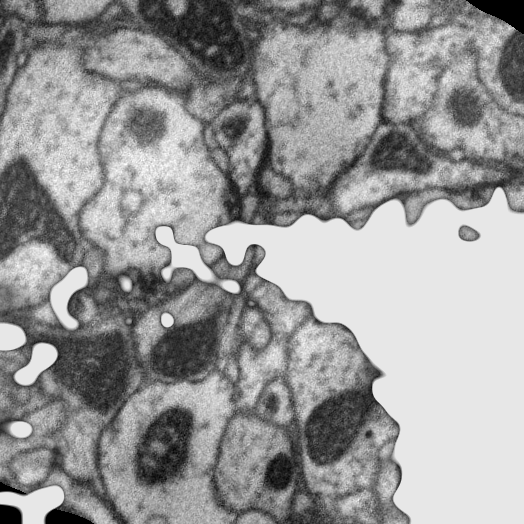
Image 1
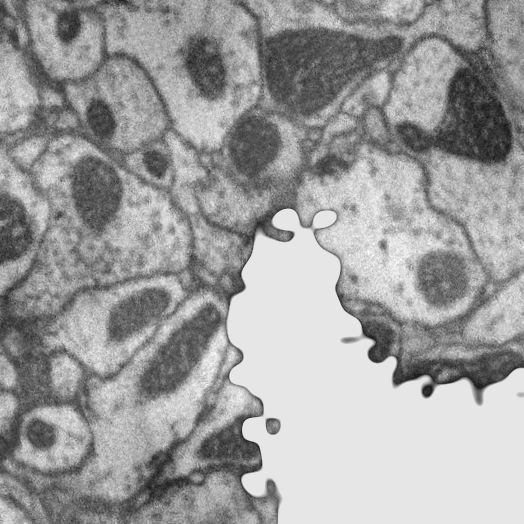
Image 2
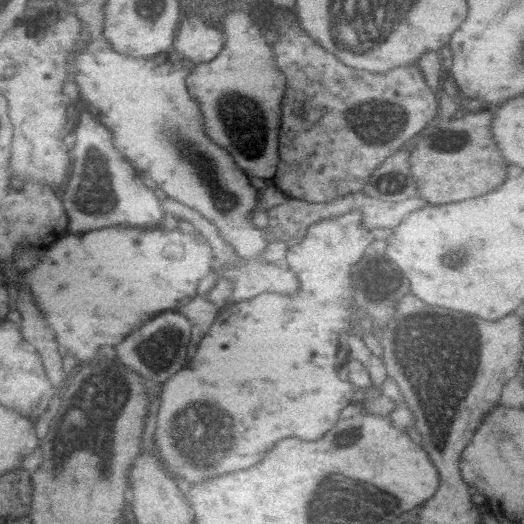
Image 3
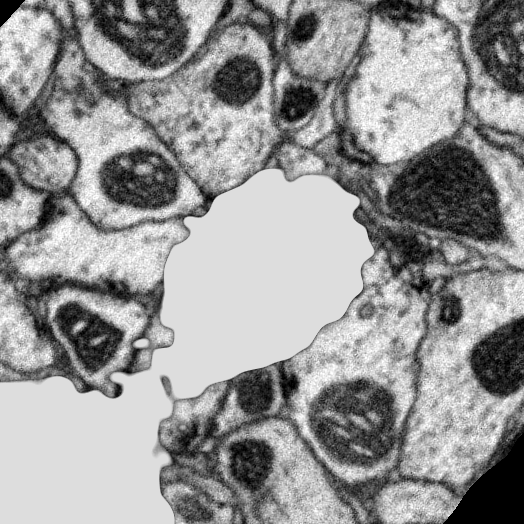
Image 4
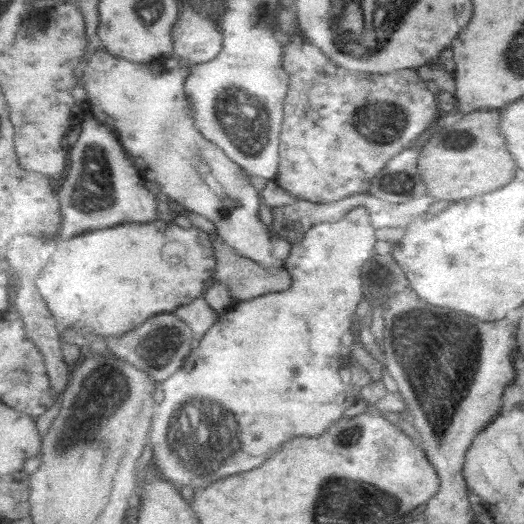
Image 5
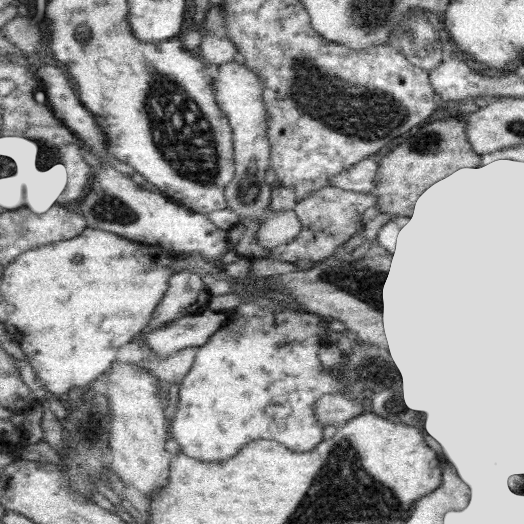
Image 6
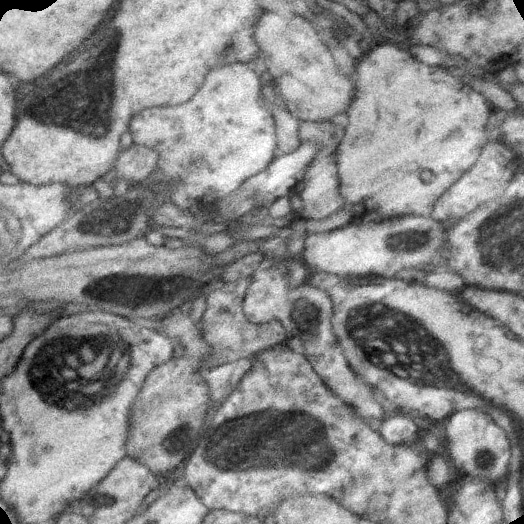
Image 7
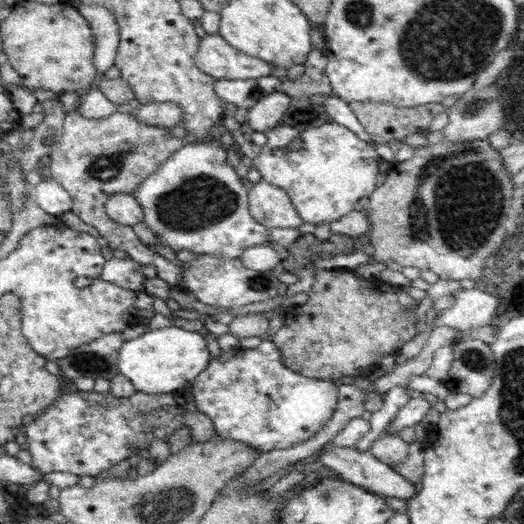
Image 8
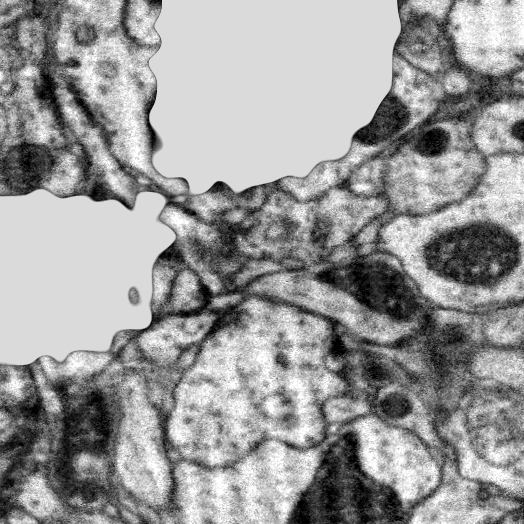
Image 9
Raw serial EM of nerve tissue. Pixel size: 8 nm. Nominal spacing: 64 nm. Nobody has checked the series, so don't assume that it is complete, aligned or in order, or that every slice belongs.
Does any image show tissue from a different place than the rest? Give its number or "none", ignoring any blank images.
8

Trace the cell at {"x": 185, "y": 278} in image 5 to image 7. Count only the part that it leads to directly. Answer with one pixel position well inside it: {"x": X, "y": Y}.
{"x": 412, "y": 130}

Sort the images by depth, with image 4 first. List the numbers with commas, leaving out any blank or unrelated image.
4, 5, 3, 2, 1, 9, 6, 7

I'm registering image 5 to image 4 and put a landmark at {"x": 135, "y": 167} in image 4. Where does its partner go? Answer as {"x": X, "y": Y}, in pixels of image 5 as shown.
{"x": 250, "y": 104}

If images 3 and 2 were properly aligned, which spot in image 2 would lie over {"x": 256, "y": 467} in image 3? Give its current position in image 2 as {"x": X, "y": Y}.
{"x": 462, "y": 216}

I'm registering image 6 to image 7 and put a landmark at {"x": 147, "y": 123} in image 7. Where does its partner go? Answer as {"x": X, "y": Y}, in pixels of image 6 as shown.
{"x": 299, "y": 439}

